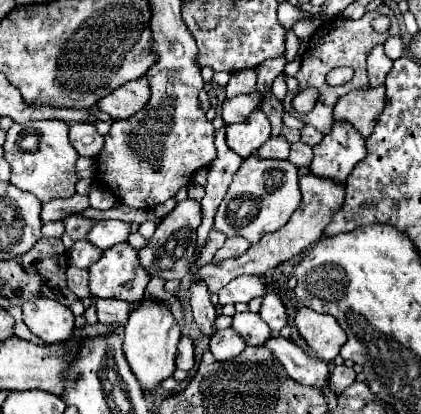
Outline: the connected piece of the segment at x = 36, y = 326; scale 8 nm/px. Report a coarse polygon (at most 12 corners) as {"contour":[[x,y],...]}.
{"contour":[[33,298],[23,322],[45,344],[73,334],[73,312],[51,300]]}

